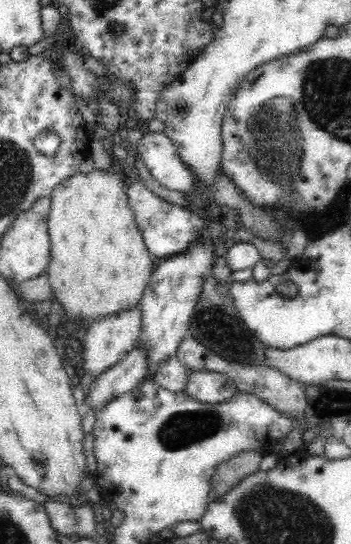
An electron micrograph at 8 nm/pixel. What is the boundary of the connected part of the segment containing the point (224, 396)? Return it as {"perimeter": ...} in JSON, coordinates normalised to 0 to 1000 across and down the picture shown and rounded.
{"perimeter":[[[547,682],[530,697],[524,724],[573,741],[647,739],[678,715],[644,686]]]}

